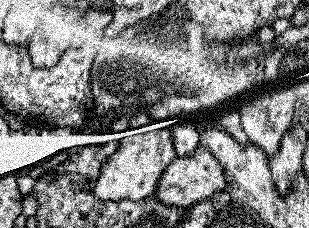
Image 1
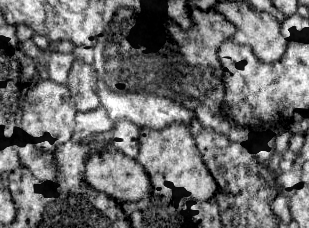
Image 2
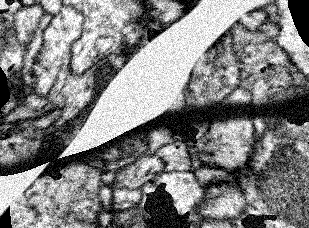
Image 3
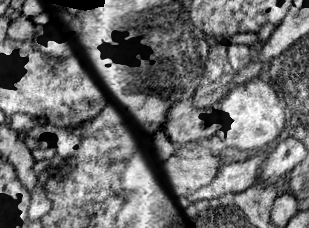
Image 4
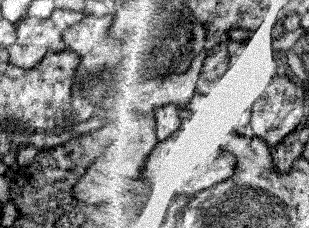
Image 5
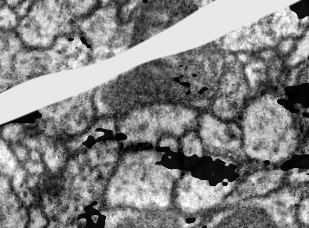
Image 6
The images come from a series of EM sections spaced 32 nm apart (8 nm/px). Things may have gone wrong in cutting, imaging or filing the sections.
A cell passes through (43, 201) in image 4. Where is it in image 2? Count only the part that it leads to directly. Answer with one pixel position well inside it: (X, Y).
(280, 207)

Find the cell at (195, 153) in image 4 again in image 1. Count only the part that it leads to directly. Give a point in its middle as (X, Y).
(187, 179)

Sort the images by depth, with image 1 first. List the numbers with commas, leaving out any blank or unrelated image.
1, 5, 2, 3, 6, 4

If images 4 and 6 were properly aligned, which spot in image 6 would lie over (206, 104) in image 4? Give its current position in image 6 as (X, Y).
(226, 116)

